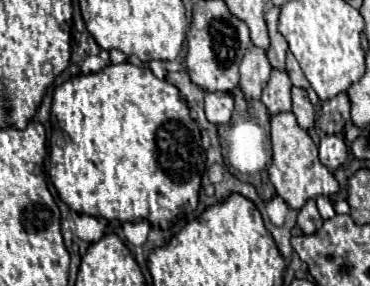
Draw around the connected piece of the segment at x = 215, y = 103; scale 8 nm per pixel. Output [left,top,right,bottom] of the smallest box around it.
[205,93,233,125]

